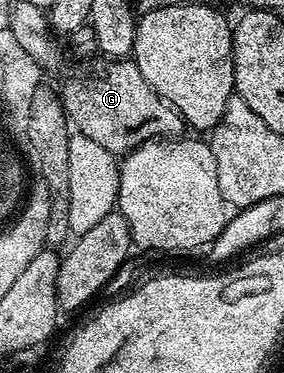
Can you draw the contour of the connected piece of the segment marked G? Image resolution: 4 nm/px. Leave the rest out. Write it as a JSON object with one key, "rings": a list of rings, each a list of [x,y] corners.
{"rings":[[[129,59],[109,61],[106,69],[98,76],[80,76],[67,82],[66,89],[61,89],[60,95],[66,105],[67,117],[81,135],[92,138],[104,150],[114,153],[115,157],[125,157],[127,152],[133,152],[149,140],[163,138],[178,138],[183,135],[184,121],[177,110],[148,86],[147,80],[134,62]]]}

